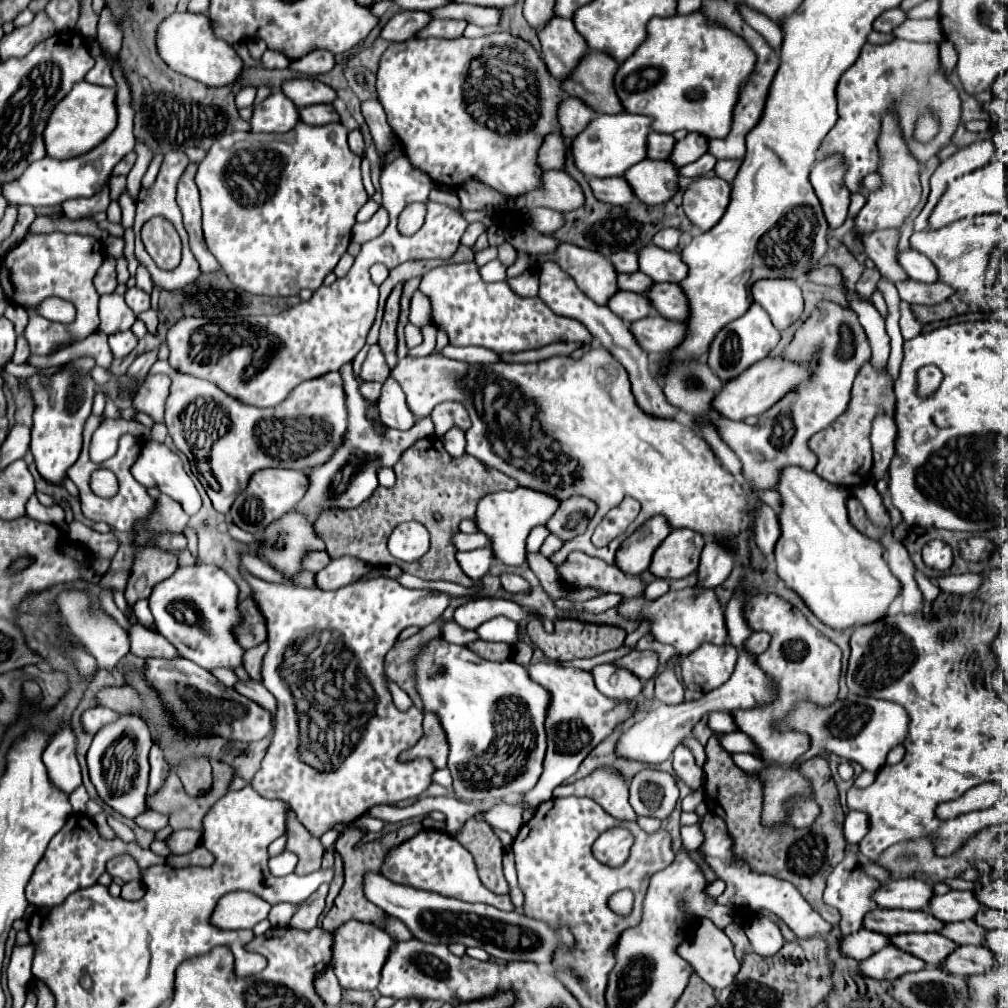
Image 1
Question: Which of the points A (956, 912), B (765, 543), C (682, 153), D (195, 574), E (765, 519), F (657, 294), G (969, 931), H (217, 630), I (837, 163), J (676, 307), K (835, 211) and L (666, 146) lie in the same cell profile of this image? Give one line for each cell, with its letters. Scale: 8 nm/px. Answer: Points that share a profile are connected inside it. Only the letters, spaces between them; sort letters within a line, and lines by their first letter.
A
B E
C
D H
F J
G
I K
L

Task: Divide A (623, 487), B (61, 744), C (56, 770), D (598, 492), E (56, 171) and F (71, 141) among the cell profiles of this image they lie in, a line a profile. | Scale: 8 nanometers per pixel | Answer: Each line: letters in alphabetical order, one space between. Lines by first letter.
A D
B C
E
F

